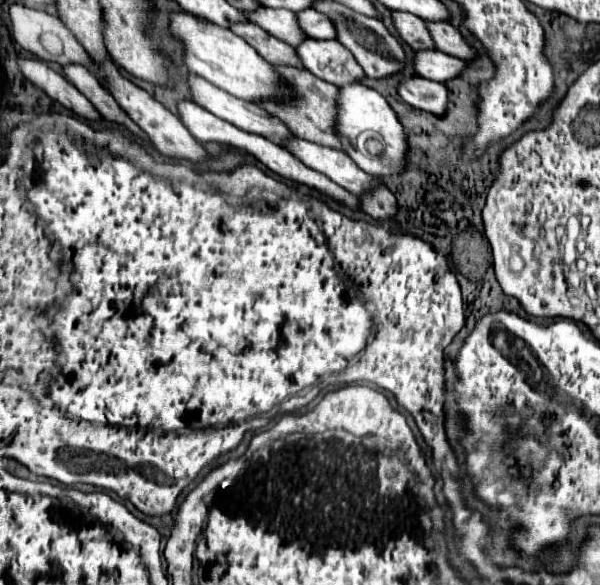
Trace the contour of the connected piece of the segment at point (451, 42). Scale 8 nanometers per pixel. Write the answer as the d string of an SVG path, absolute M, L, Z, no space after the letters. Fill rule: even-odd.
M426 22L426 28L434 40L436 50L462 58L462 60L470 60L474 58L474 50L466 44L466 40L460 36L460 32L450 26L448 22Z

